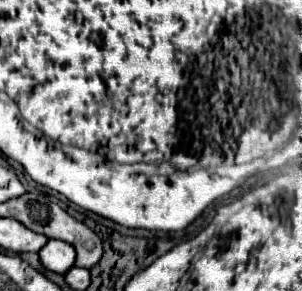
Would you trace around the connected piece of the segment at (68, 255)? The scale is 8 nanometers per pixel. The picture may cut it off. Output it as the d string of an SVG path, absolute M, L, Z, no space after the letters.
M50 240L40 252L40 260L48 270L64 274L74 266L74 248L62 240Z

